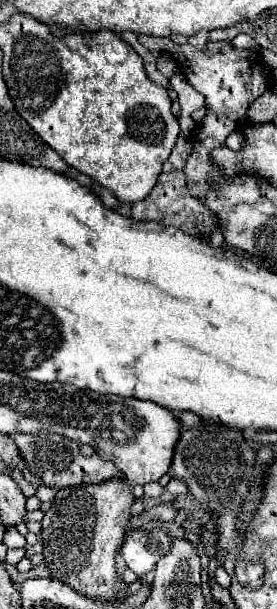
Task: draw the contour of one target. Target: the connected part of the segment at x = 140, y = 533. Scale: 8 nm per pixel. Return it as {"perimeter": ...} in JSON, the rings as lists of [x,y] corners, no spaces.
{"perimeter":[[[161,527],[149,531],[137,529],[125,537],[121,545],[121,555],[127,567],[137,577],[145,577],[149,571],[155,569],[155,563],[171,551],[171,541],[173,537]]]}

